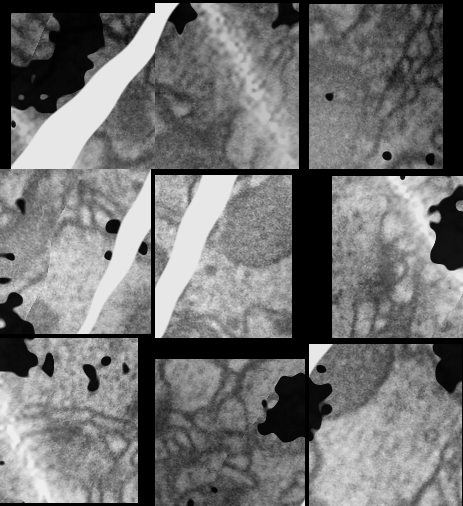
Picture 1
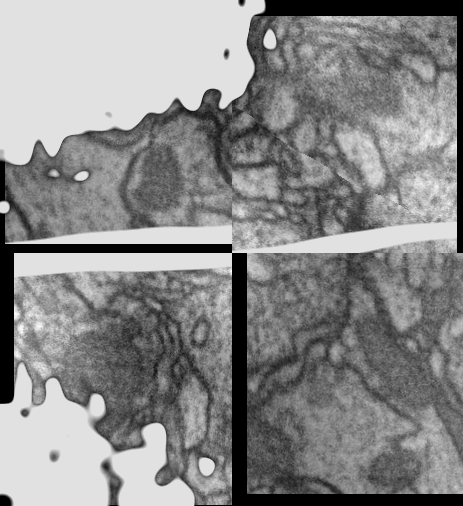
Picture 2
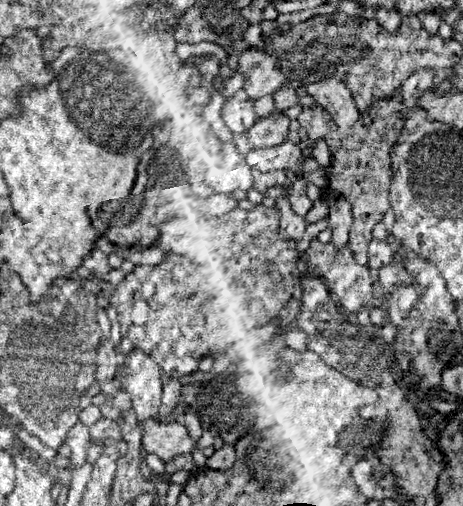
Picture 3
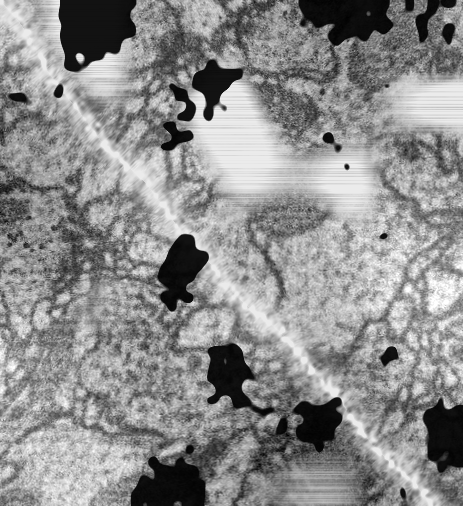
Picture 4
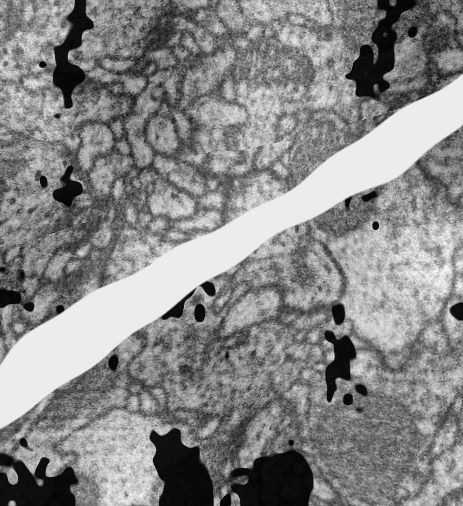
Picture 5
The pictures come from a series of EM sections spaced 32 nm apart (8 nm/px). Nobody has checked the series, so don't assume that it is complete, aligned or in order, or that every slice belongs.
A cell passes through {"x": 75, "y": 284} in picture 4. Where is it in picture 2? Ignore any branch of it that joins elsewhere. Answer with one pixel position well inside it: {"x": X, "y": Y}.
{"x": 331, "y": 229}

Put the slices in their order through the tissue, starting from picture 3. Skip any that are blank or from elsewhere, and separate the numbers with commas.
3, 2, 1, 5, 4

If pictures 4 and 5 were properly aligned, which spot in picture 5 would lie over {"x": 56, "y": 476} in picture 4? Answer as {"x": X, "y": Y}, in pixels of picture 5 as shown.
{"x": 118, "y": 462}

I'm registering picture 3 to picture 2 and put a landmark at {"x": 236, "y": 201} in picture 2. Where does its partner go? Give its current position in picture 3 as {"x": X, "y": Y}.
{"x": 210, "y": 198}

